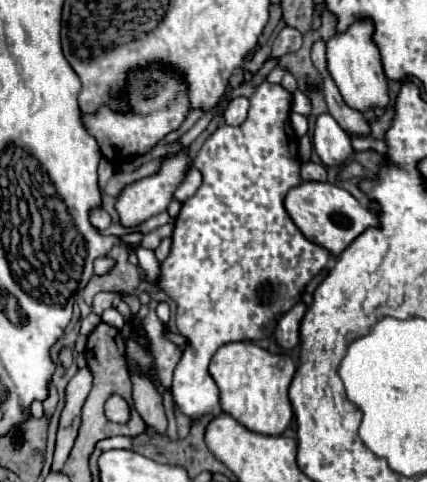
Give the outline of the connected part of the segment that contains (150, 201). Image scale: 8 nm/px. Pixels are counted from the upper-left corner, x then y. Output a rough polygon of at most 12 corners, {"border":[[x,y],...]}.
{"border":[[188,152],[168,156],[156,176],[126,186],[122,226],[164,212],[186,176]]}

